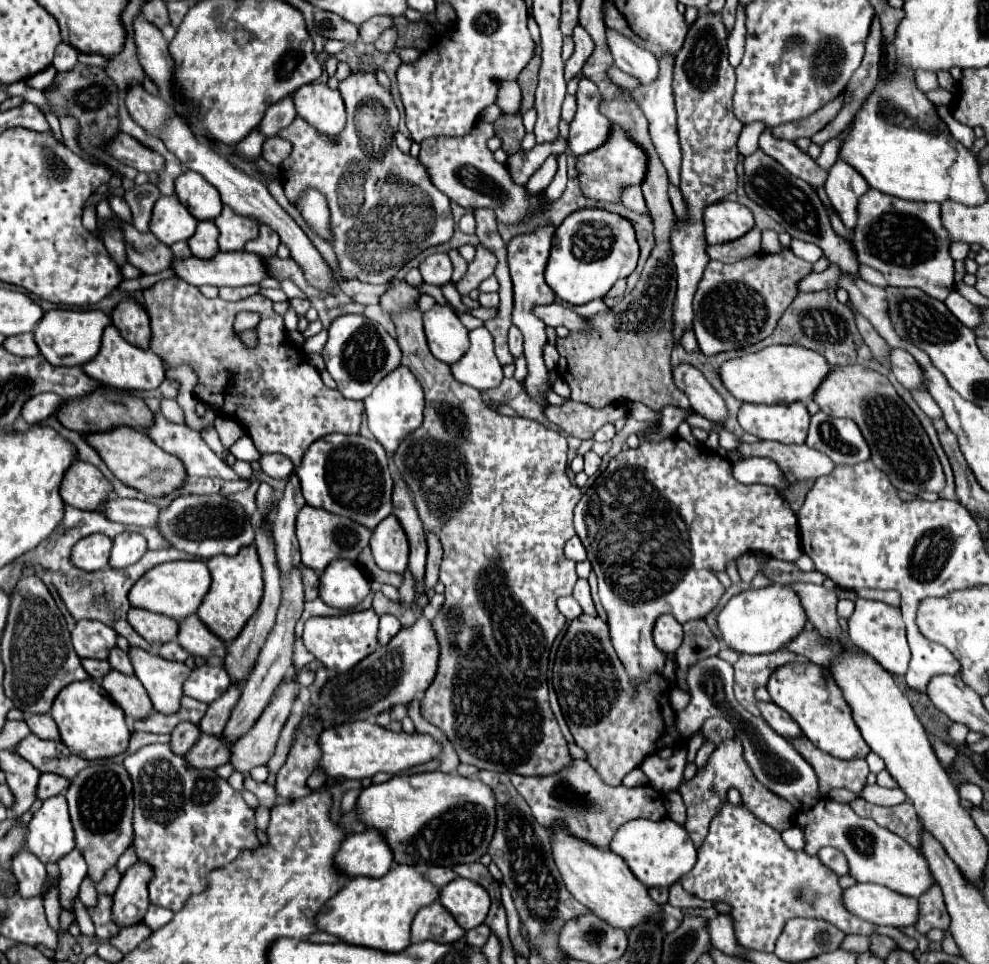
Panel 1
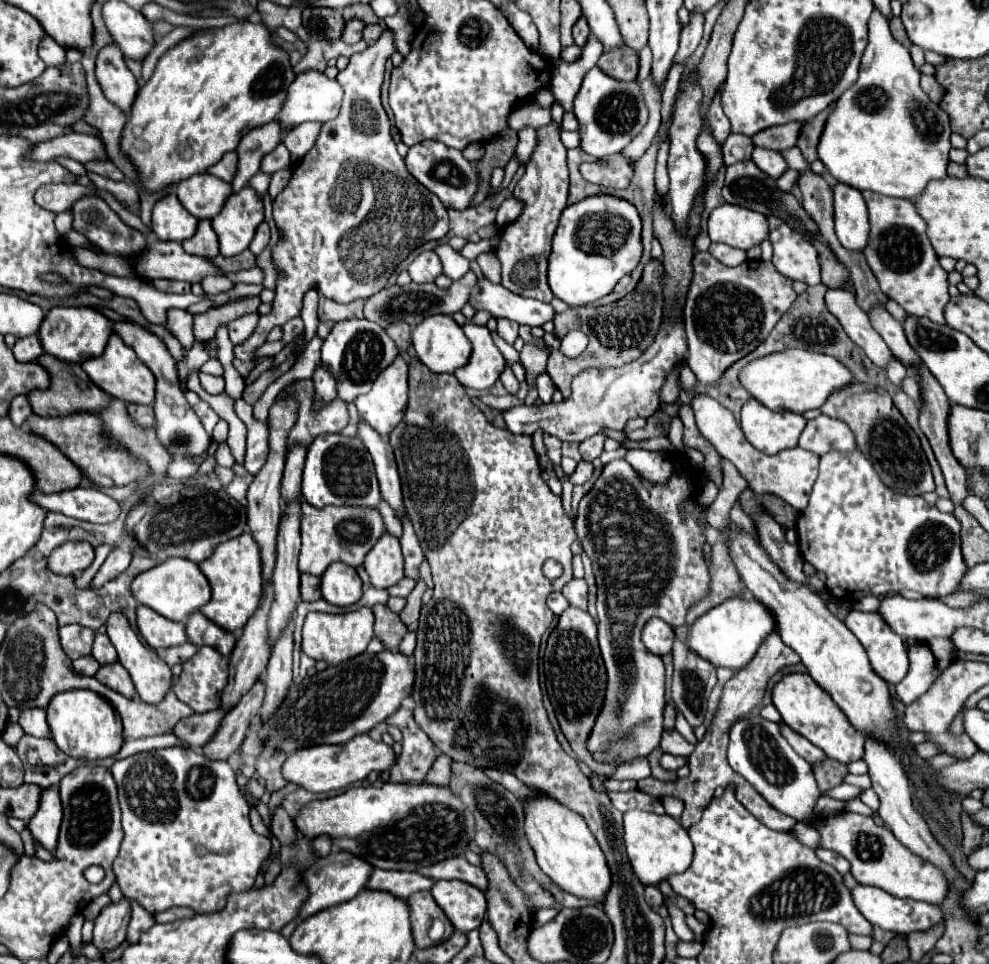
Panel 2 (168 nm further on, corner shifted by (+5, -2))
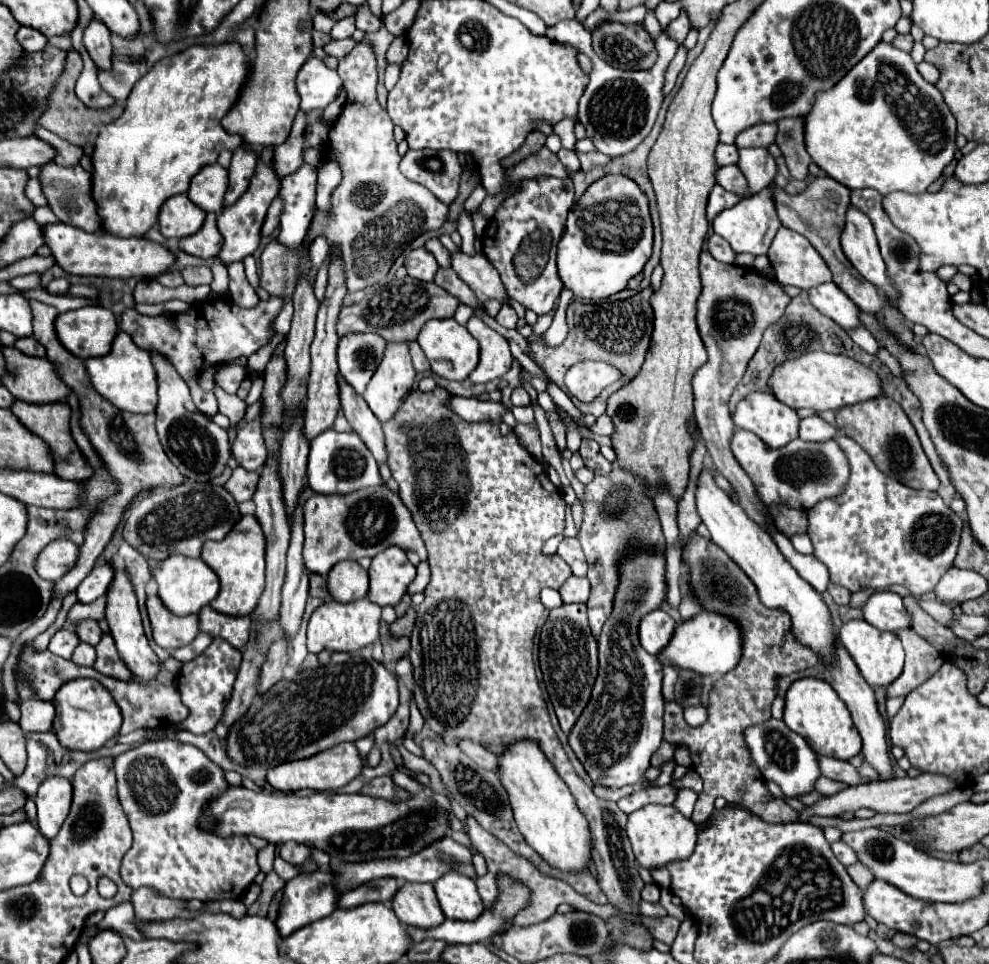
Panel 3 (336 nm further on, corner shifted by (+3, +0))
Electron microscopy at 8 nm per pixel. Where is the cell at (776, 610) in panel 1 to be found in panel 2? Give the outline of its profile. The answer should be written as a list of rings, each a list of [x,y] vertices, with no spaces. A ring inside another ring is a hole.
[[[732,597],[704,613],[700,619],[696,619],[696,623],[690,627],[686,643],[690,651],[694,651],[696,655],[700,655],[716,667],[742,669],[746,663],[750,663],[762,641],[772,631],[776,631],[776,619],[768,607],[764,607],[760,601],[754,601],[754,597]]]

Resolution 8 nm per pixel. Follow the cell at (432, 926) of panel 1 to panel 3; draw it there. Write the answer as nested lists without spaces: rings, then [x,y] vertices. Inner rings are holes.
[[[402,883],[394,893],[390,907],[400,923],[412,927],[430,929],[446,919],[438,905],[432,883]]]

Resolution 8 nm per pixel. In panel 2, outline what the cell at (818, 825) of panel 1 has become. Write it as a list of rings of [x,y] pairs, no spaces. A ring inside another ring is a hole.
[[[840,811],[836,815],[824,817],[822,825],[818,827],[820,833],[820,847],[840,853],[850,861],[852,877],[862,885],[874,885],[884,889],[894,897],[908,897],[916,901],[926,901],[940,905],[948,895],[946,879],[938,867],[920,859],[910,849],[906,849],[890,829],[876,827],[870,817]]]

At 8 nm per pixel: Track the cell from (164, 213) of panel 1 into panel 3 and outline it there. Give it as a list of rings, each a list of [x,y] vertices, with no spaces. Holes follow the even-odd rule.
[[[174,195],[164,201],[158,217],[158,229],[166,239],[194,235],[204,223],[206,211],[196,207],[186,195]]]

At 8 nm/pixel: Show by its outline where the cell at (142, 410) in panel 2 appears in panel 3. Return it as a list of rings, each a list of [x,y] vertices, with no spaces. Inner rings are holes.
[[[30,299],[30,309],[32,309],[32,315],[34,315],[34,339],[40,345],[46,347],[46,359],[50,359],[56,365],[56,371],[58,371],[60,379],[78,395],[78,403],[80,403],[80,419],[78,419],[78,423],[80,423],[82,431],[88,435],[94,451],[98,453],[98,457],[106,465],[108,475],[118,485],[118,491],[114,495],[110,495],[108,499],[104,499],[100,509],[88,521],[88,525],[84,529],[84,543],[80,547],[76,565],[62,579],[58,579],[54,583],[54,595],[66,597],[94,569],[98,557],[102,555],[102,551],[110,543],[118,523],[122,521],[124,511],[134,503],[134,499],[138,495],[142,495],[142,491],[180,485],[184,481],[184,477],[172,465],[172,461],[166,457],[166,453],[164,453],[164,449],[162,449],[162,445],[158,441],[158,435],[156,435],[156,429],[154,429],[154,413],[136,415],[136,413],[122,411],[122,409],[114,407],[112,403],[104,401],[94,391],[90,379],[86,375],[84,361],[78,359],[76,355],[72,355],[70,351],[64,351],[64,345],[58,341],[56,331],[54,331],[54,319],[58,317],[56,307]]]

